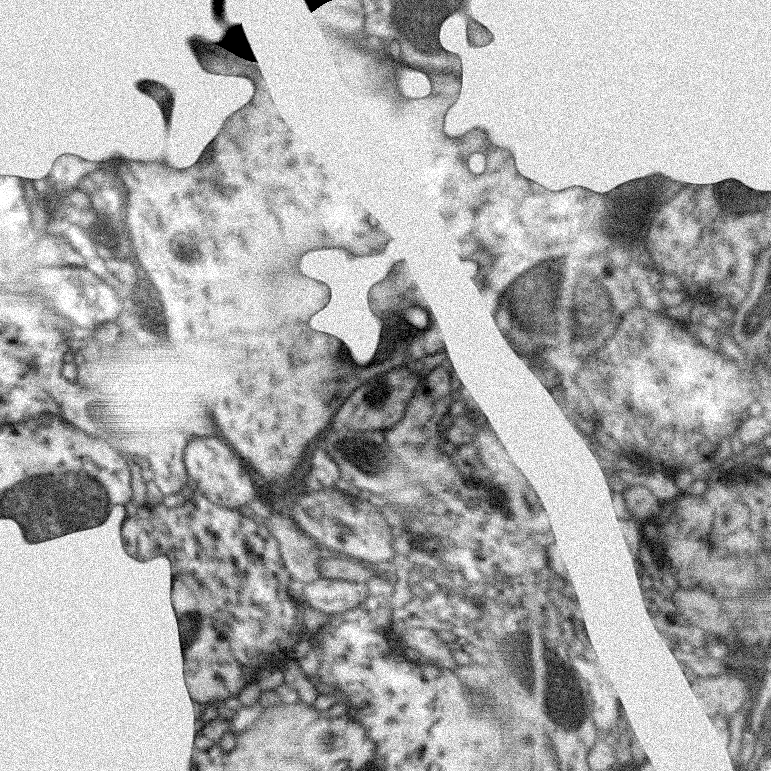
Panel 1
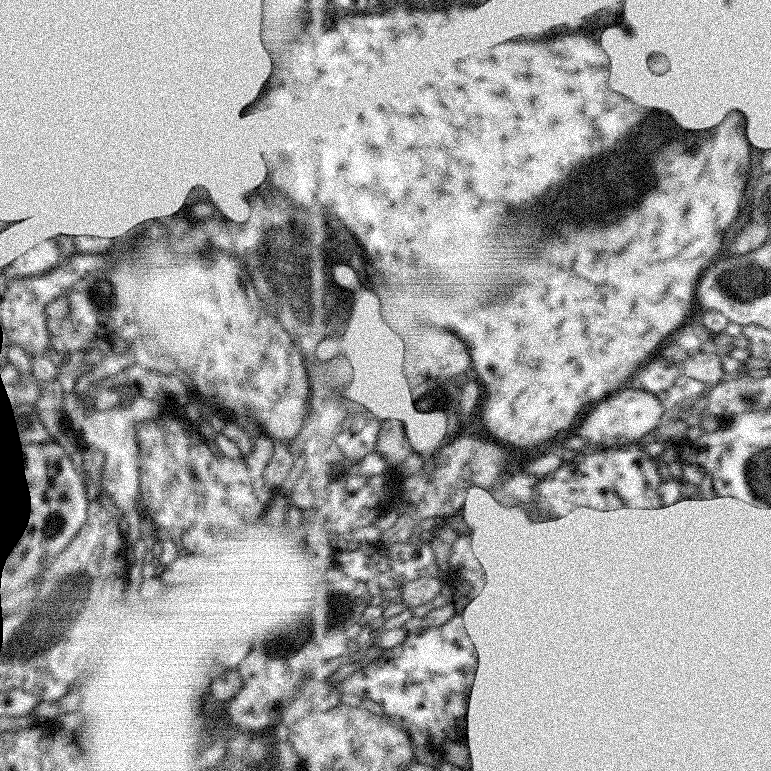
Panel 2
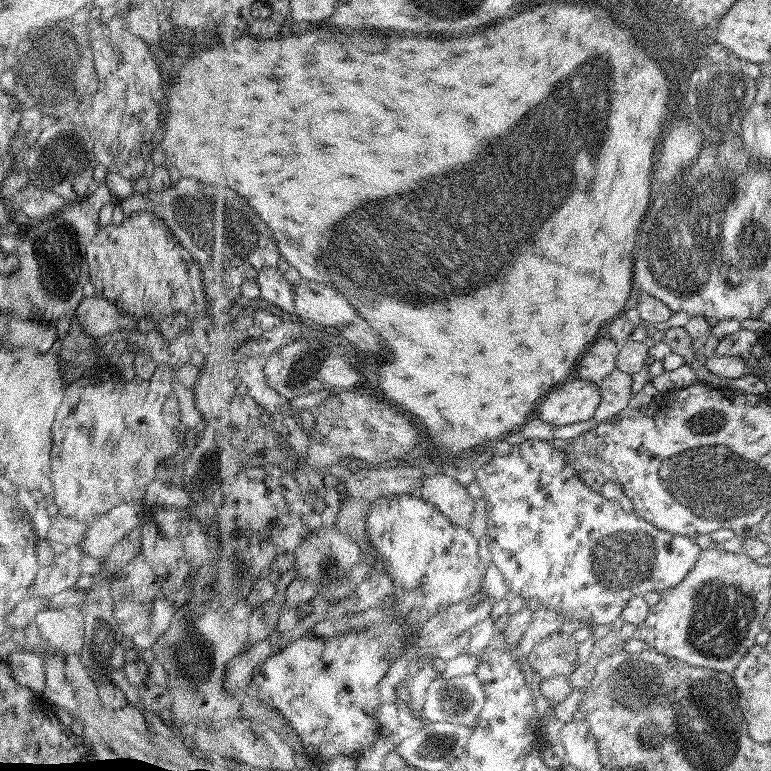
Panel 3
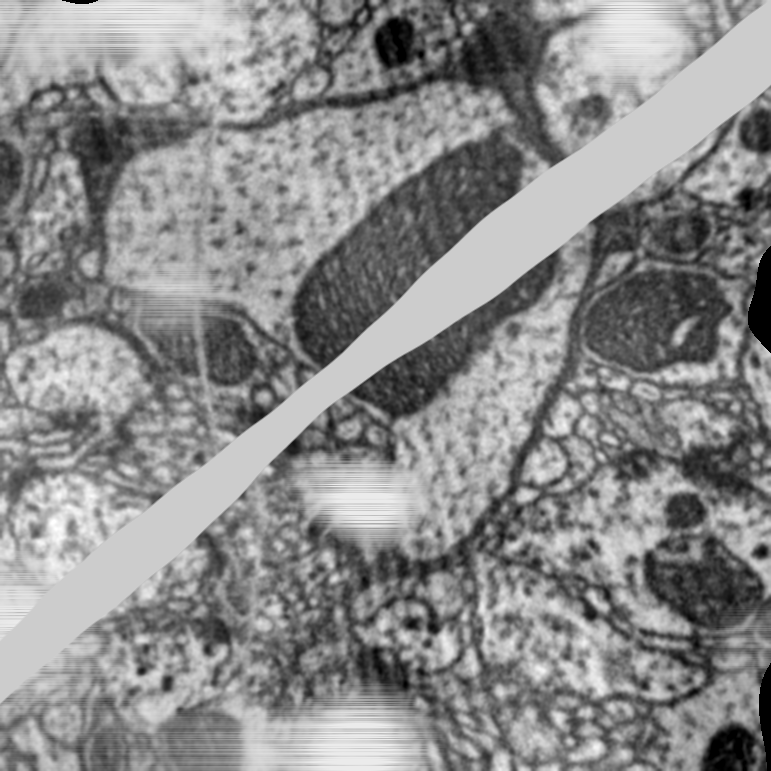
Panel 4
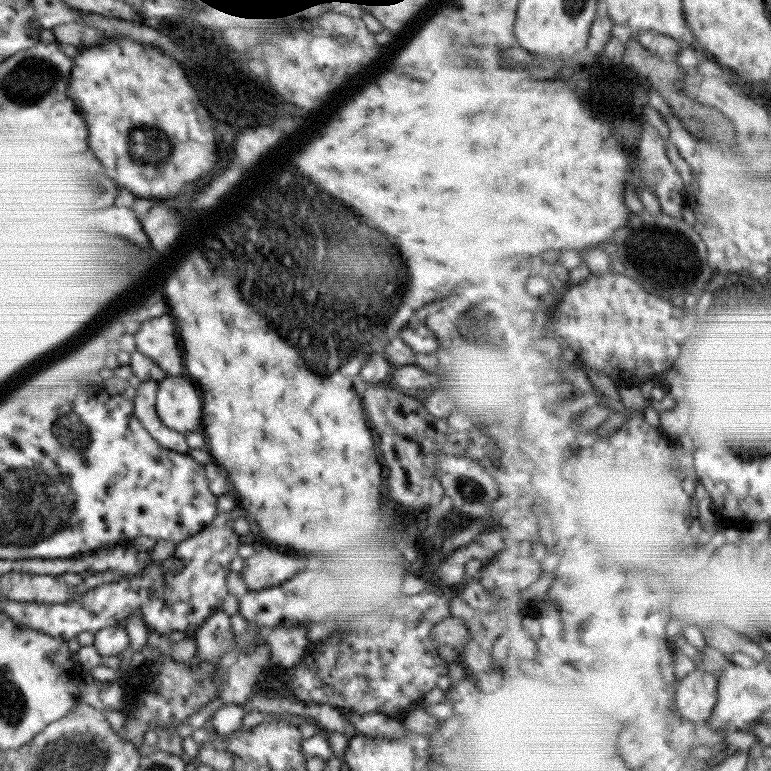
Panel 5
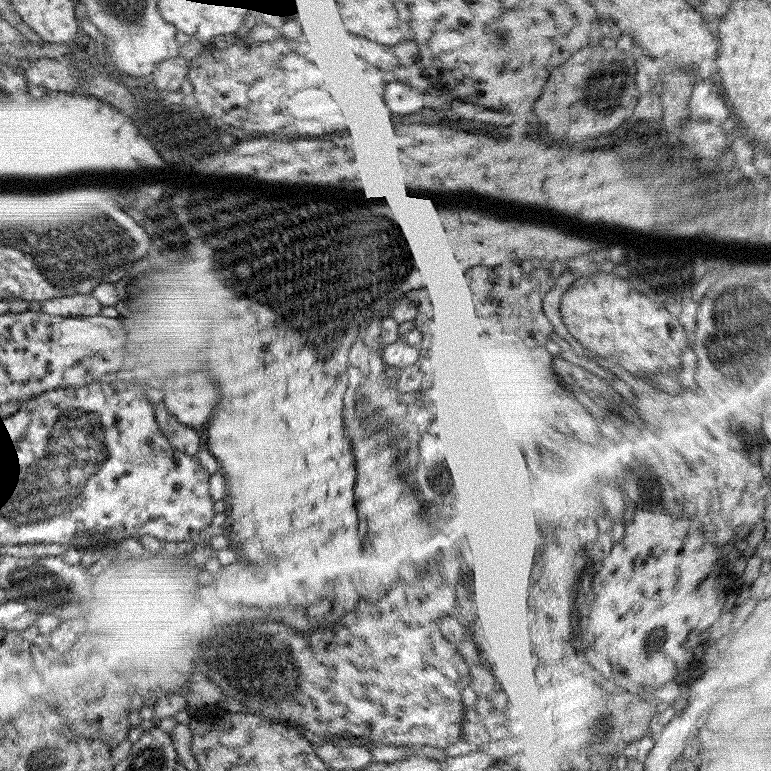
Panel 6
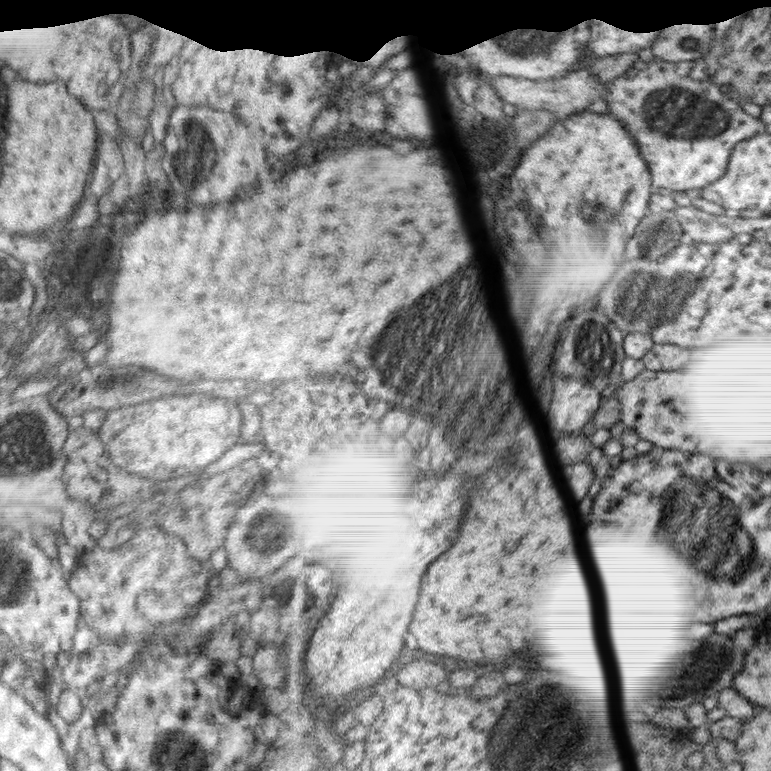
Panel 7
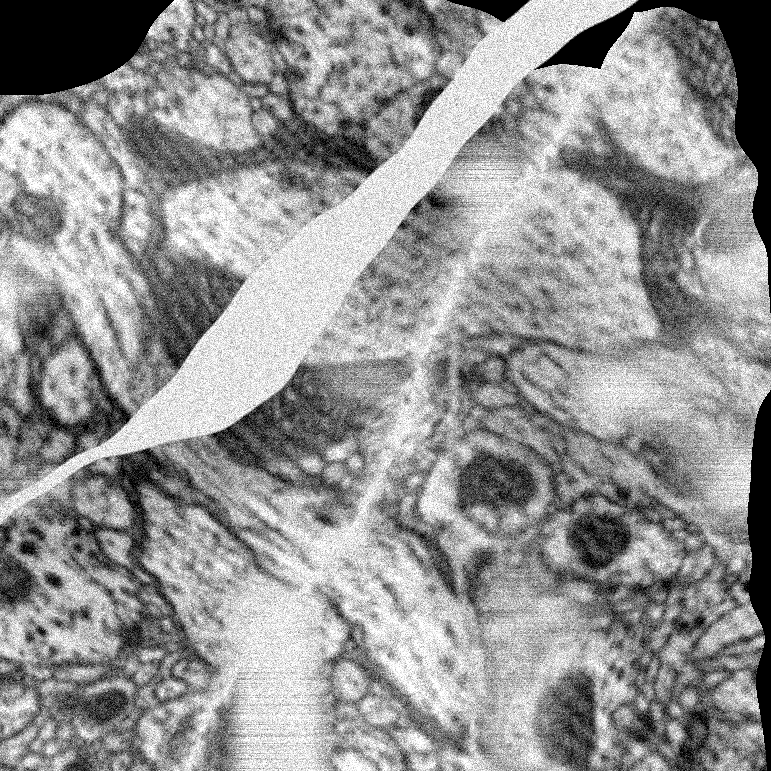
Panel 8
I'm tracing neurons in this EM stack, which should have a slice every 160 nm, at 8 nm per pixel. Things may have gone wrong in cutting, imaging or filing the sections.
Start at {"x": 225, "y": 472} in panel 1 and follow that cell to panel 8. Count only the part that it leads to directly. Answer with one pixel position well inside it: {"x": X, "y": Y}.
{"x": 103, "y": 502}

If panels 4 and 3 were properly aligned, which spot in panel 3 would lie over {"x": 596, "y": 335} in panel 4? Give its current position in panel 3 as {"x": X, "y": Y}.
{"x": 647, "y": 254}

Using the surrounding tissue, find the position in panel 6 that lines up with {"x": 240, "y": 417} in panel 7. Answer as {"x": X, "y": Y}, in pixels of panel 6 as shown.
{"x": 558, "y": 298}

